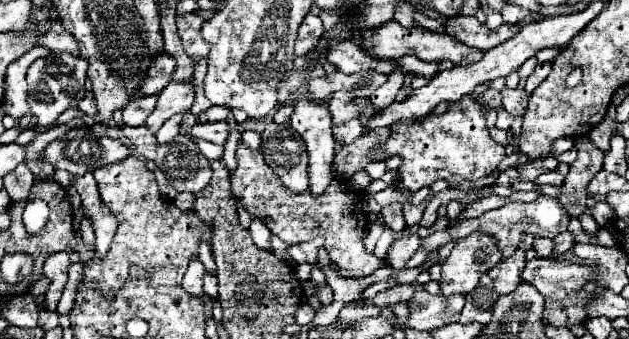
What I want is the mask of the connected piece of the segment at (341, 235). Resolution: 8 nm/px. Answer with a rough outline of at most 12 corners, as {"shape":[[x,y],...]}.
{"shape":[[240,143],[232,195],[286,245],[324,235],[354,279],[380,261],[364,249],[362,195],[294,195],[260,151]]}

